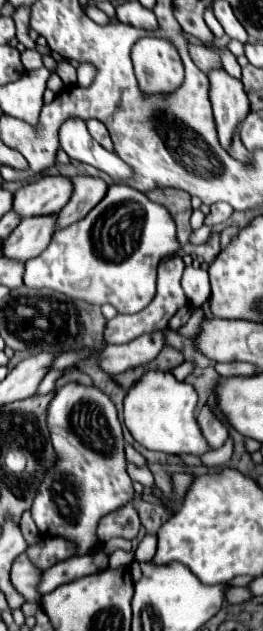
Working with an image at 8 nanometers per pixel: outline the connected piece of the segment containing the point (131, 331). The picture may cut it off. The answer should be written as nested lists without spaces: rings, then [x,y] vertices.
[[[176,254],[176,256],[170,256],[168,260],[164,260],[160,266],[158,266],[158,292],[154,296],[154,300],[144,308],[140,310],[138,314],[118,314],[114,316],[112,320],[106,322],[106,332],[104,332],[104,338],[108,344],[126,344],[142,334],[152,334],[152,332],[158,332],[158,330],[164,330],[168,320],[176,314],[178,308],[186,306],[188,300],[184,296],[184,290],[180,286],[180,278],[182,278],[182,272],[184,272],[184,262],[182,258]]]

